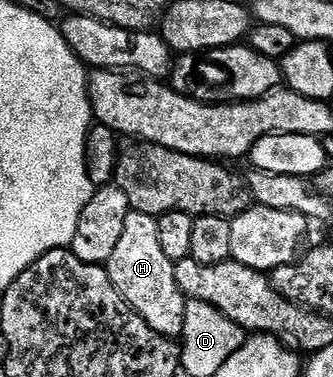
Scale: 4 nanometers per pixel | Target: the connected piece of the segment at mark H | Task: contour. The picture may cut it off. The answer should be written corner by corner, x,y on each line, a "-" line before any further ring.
129,211
127,222
123,222
123,235
115,246
111,258
103,265
109,271
115,290
133,309
145,319
147,326
155,334
170,338
180,337
185,325
185,305
187,298
175,276
176,263
163,254
159,242
159,226
156,216

